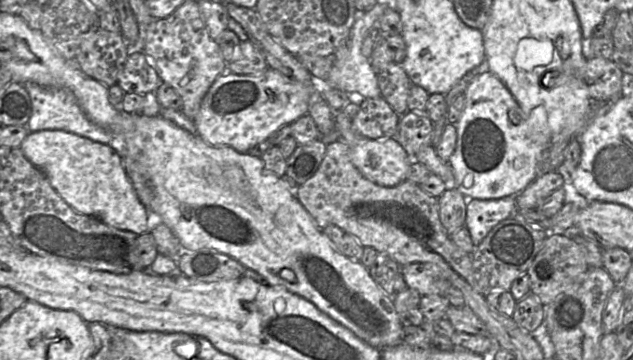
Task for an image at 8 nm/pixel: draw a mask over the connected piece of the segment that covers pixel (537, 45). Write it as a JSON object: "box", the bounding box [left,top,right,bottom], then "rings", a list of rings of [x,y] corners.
{"box":[515,38,555,71],"rings":[[[523,38],[518,43],[515,65],[524,71],[552,61],[555,43],[550,39]]]}

